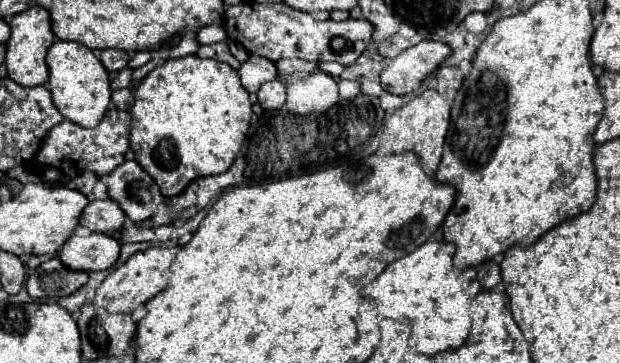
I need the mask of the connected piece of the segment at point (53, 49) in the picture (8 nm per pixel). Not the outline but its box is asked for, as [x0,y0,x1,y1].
[47,41,111,127]

